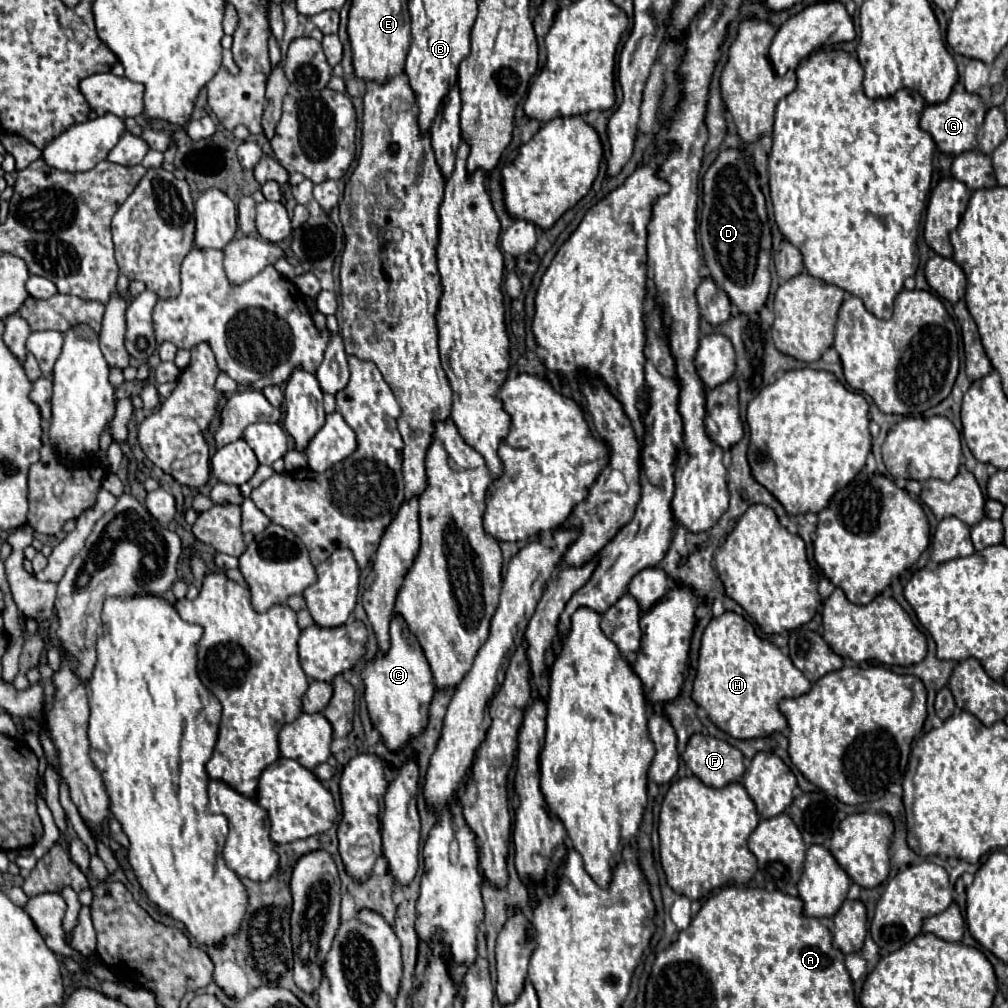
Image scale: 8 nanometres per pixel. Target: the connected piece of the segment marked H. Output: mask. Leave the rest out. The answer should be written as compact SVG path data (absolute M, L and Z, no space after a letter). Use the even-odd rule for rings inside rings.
M735 612L713 618L701 638L699 666L693 684L693 700L707 710L711 722L733 738L761 738L787 728L779 712L783 698L809 692L811 682L797 670L787 654L757 636L753 624Z

